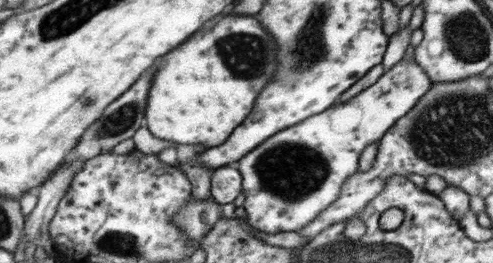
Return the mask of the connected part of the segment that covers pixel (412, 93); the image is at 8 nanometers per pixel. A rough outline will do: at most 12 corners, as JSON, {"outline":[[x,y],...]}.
{"outline":[[403,58],[238,159],[247,224],[299,232],[428,93]]}

